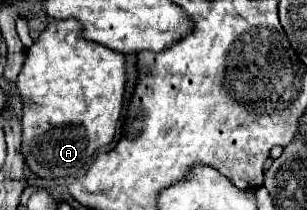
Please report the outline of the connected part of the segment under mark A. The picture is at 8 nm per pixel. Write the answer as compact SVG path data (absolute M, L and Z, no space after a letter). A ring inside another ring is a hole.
M75 19L51 21L41 31L39 39L25 51L25 65L17 77L17 91L23 99L21 155L25 167L41 179L77 177L91 165L93 159L89 157L115 137L125 93L125 57L119 51L83 39L81 25Z

